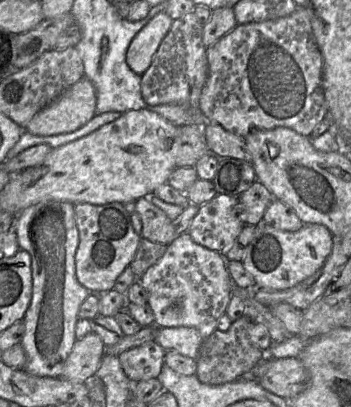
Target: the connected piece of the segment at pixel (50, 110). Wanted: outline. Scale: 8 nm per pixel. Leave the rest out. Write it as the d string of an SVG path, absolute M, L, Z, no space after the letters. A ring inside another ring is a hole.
M85 76L39 111L25 130L37 136L73 132L96 115L96 90Z

